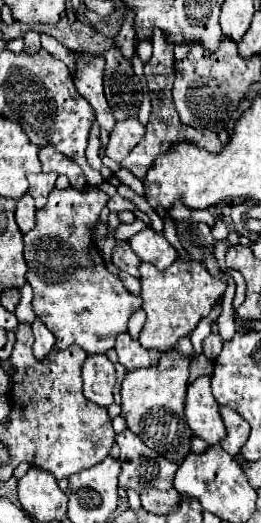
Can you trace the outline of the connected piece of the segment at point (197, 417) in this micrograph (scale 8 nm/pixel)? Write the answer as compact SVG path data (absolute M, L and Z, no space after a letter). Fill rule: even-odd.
M199 376L195 382L189 384L187 388L187 400L185 400L185 418L187 424L191 426L195 436L201 436L207 444L217 444L225 438L225 426L219 416L219 404L213 398L211 392L211 376Z

